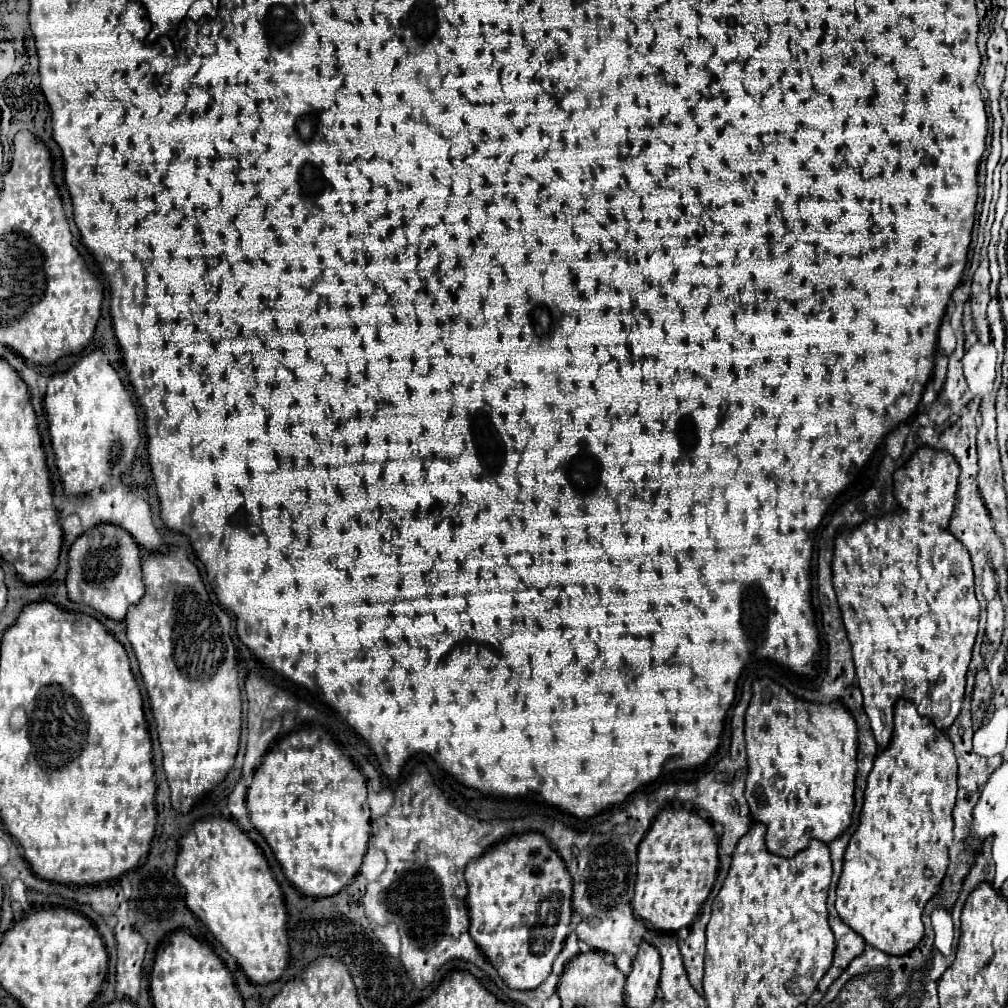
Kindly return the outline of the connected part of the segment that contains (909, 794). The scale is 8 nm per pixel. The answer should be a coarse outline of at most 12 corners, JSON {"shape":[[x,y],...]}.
{"shape":[[894,706],[836,910],[902,954],[948,870],[956,756]]}

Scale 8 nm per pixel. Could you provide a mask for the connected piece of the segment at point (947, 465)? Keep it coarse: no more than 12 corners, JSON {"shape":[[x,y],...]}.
{"shape":[[920,446],[894,472],[902,508],[948,528],[960,468]]}

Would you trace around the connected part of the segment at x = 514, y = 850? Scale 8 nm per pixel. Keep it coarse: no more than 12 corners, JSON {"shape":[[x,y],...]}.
{"shape":[[540,832],[466,866],[470,936],[516,990],[570,930],[572,880]]}

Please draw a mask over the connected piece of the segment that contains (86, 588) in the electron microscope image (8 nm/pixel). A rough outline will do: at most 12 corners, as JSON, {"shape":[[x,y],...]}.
{"shape":[[108,524],[68,552],[70,600],[112,620],[144,596],[142,552]]}

